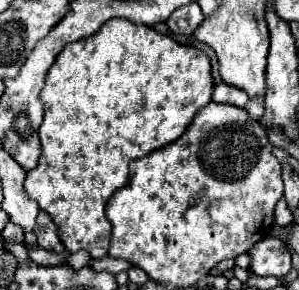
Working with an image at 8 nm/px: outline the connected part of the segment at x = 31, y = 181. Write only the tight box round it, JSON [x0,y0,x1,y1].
[24,19,212,259]

